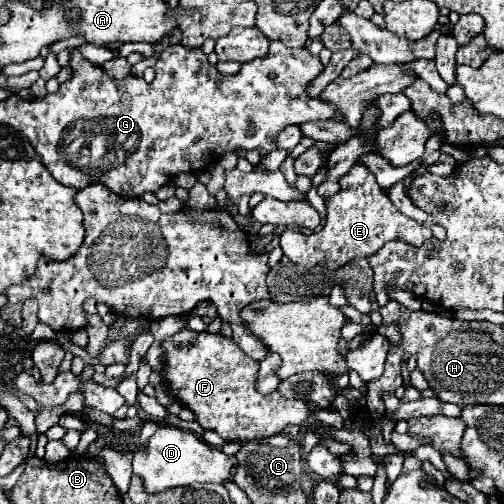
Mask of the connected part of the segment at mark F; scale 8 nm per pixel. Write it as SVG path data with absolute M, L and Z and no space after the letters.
M181 329L163 343L165 349L165 379L171 395L195 411L197 421L203 429L213 429L227 441L259 441L271 435L279 435L287 425L313 427L309 405L299 399L285 399L277 391L261 395L255 389L255 377L259 361L243 355L239 345L221 337L221 333L195 333Z

